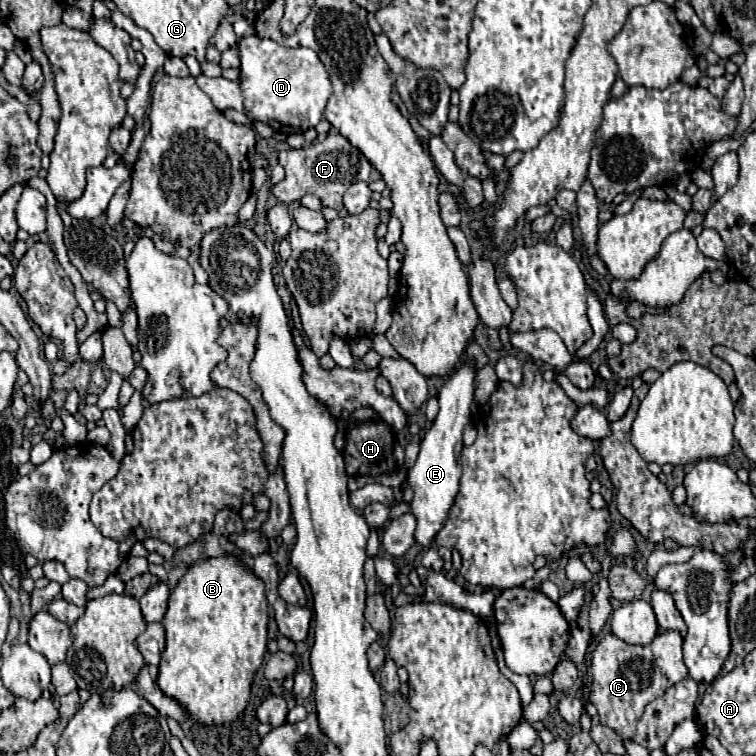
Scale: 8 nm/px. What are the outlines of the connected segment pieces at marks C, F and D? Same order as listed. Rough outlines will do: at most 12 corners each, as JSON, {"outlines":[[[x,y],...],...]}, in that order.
{"outlines":[[[607,634],[593,650],[591,702],[631,738],[645,706],[689,676],[683,638],[649,646]],[[337,130],[281,152],[283,204],[315,194],[341,210],[357,180],[381,174]],[[237,44],[255,120],[283,134],[317,126],[331,82],[309,48]]]}

